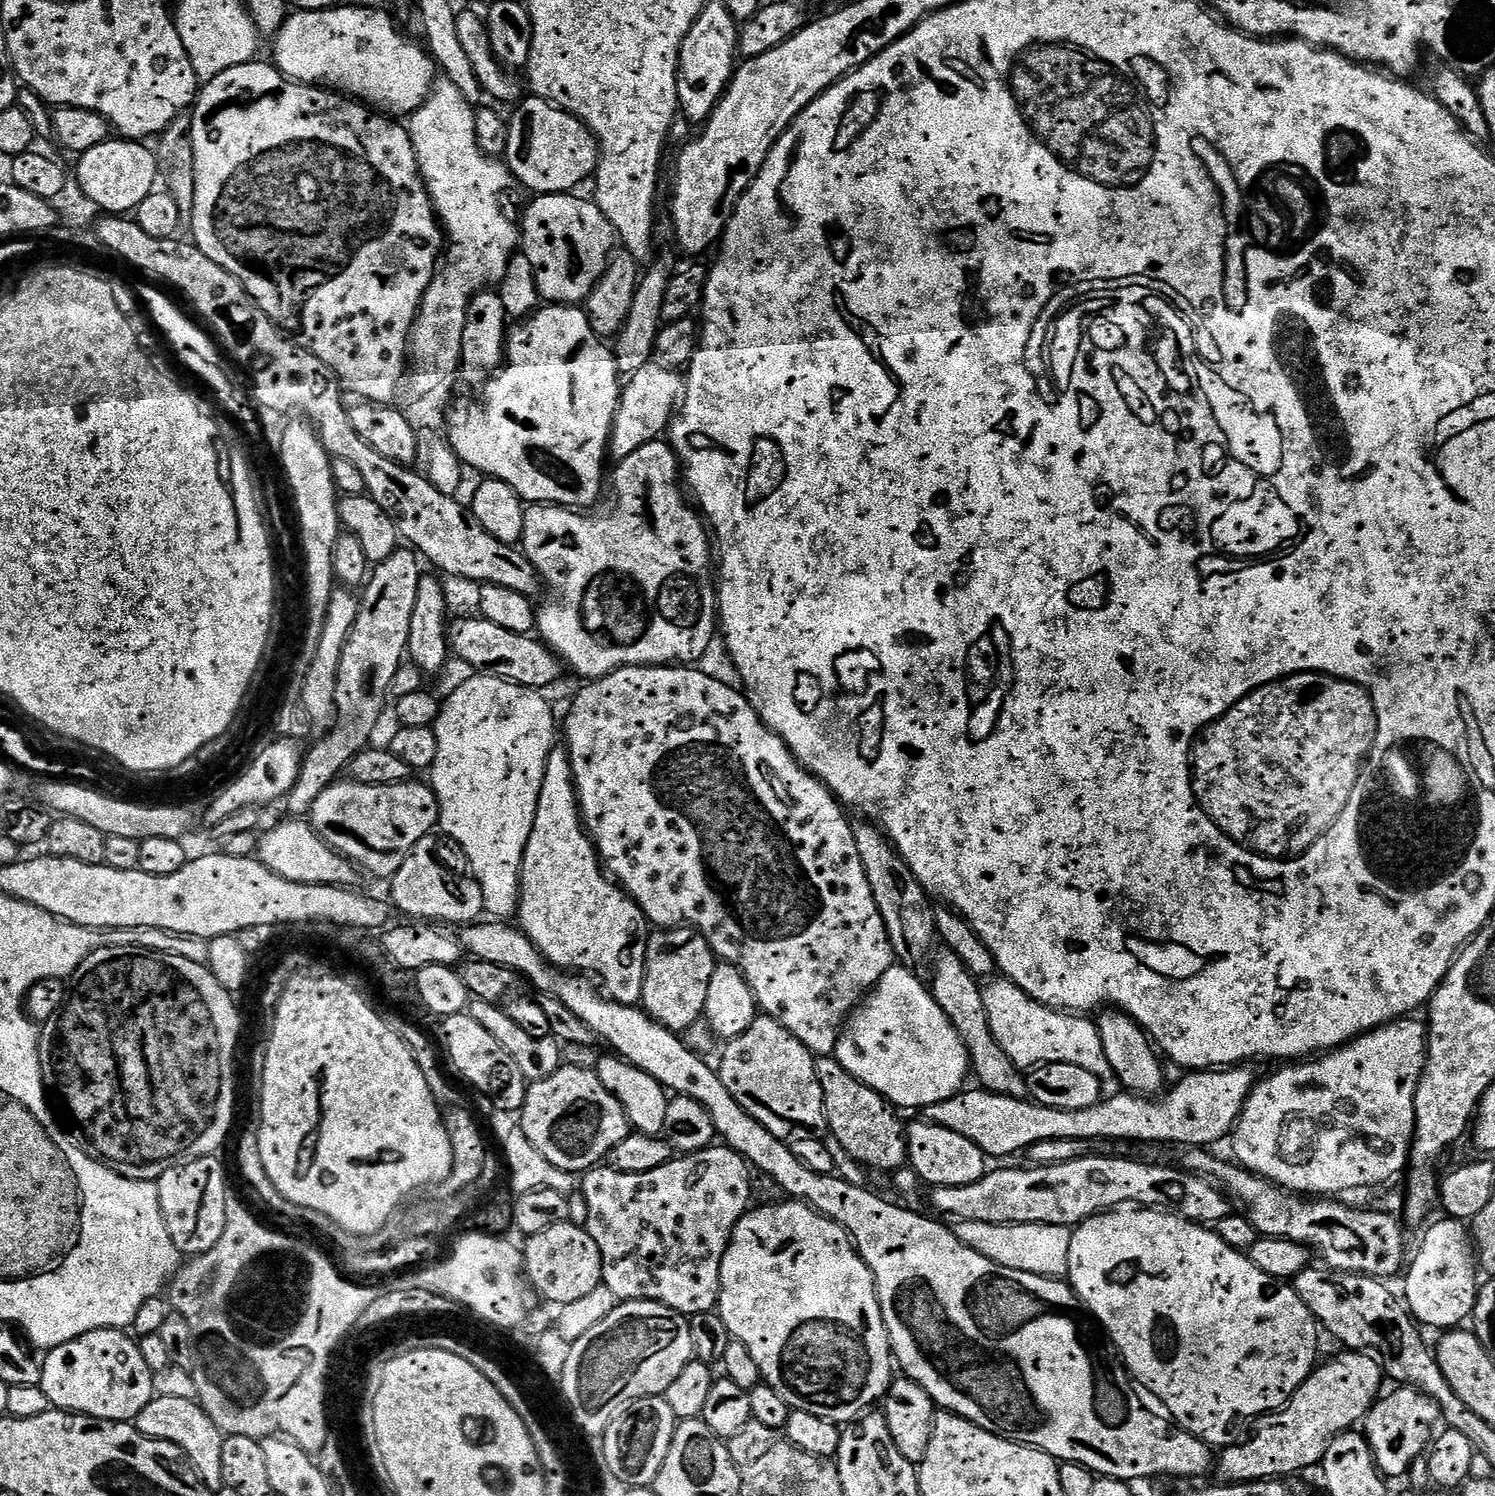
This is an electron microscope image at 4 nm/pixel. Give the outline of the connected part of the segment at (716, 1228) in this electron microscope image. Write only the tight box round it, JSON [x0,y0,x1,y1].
[582,1146,753,1318]

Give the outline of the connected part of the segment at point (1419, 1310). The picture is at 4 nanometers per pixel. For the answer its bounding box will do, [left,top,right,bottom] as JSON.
[1404,1217,1479,1330]

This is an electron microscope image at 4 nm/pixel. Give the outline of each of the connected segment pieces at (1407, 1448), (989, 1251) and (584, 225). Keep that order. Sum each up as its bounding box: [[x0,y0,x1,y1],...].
[[1362,1386,1442,1478],[954,1220,1072,1278],[522,194,618,305]]

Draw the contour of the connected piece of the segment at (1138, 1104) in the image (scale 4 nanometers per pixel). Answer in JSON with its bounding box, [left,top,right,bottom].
[923,1066,1258,1156]

